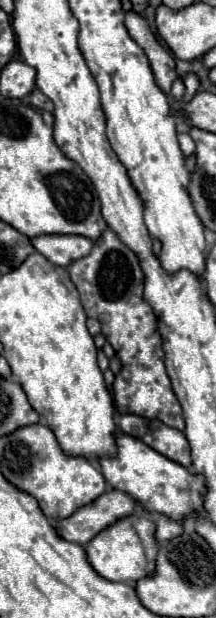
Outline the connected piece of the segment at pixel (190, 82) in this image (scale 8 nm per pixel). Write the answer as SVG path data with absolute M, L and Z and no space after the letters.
M189 73L184 79L186 79L183 80L186 88L182 100L184 102L189 102L197 92L200 81L198 80L197 75L194 75L194 73Z

